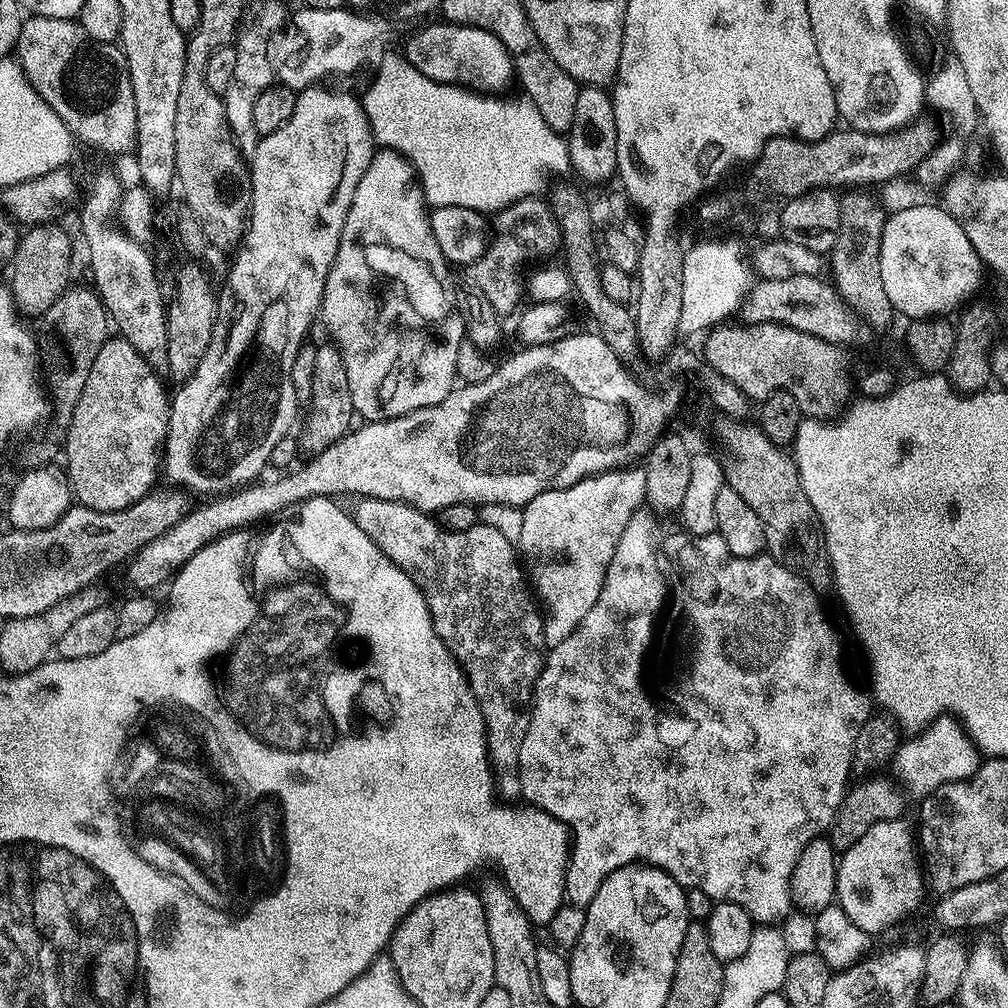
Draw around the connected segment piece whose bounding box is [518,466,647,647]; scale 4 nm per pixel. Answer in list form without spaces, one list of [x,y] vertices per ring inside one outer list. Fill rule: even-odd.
[[[620,466],[607,472],[597,473],[574,486],[546,491],[523,507],[522,534],[518,548],[533,589],[544,605],[543,636],[547,647],[560,645],[574,632],[582,619],[590,612],[604,588],[605,574],[608,573],[614,550],[621,540],[622,531],[630,518],[639,511],[647,496],[645,494],[645,469]]]

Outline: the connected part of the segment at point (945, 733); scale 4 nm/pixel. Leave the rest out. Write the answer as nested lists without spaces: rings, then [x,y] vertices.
[[[945,714],[933,720],[923,730],[917,731],[913,740],[905,739],[896,751],[894,763],[899,779],[916,792],[935,793],[944,784],[969,780],[982,767],[982,756],[973,737],[959,719]]]

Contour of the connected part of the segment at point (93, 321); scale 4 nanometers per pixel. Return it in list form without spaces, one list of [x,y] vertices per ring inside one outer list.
[[[67,287],[46,313],[49,326],[56,331],[57,338],[64,343],[64,352],[68,355],[68,372],[64,372],[60,376],[60,392],[70,398],[83,390],[98,350],[110,337],[110,331],[108,331],[110,317],[104,308],[100,293],[96,291],[95,287],[87,287]]]

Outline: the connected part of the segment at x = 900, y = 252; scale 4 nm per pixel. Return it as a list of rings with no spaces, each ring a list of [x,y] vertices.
[[[912,204],[909,208],[898,209],[893,216],[891,213],[884,222],[880,265],[886,298],[890,298],[899,315],[901,312],[913,321],[936,318],[956,307],[959,309],[975,297],[972,295],[980,284],[981,258],[968,241],[964,225],[945,208]]]

